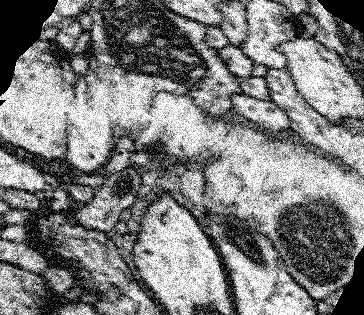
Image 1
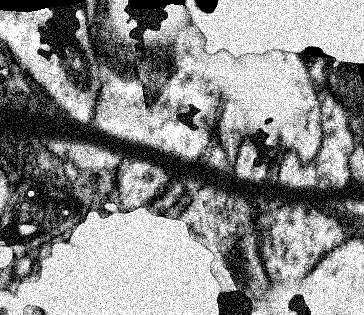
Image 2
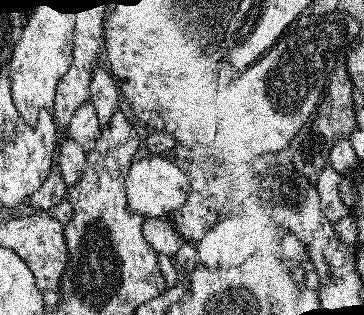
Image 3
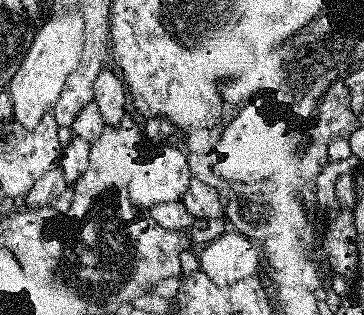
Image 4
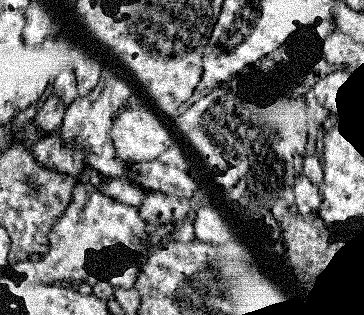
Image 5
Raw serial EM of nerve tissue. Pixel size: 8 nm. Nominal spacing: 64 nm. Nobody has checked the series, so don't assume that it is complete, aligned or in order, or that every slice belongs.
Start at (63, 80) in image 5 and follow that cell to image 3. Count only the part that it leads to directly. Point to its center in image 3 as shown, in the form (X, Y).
(73, 162)

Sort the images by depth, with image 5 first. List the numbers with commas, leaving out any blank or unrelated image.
5, 2, 3, 4, 1

